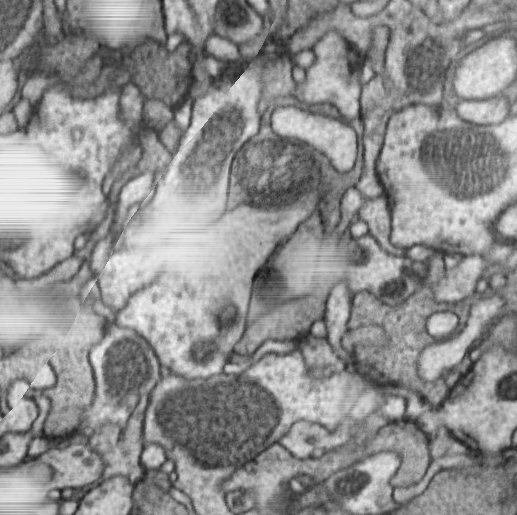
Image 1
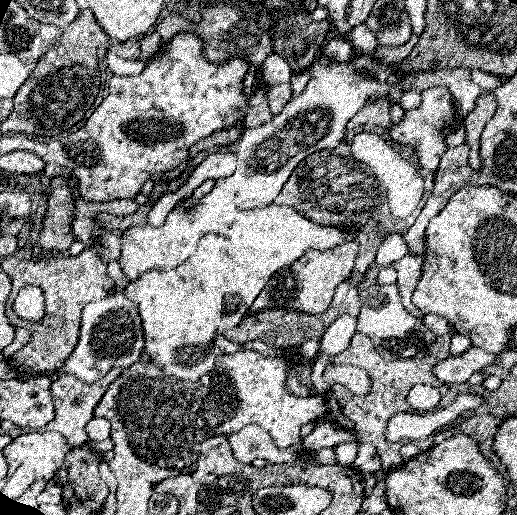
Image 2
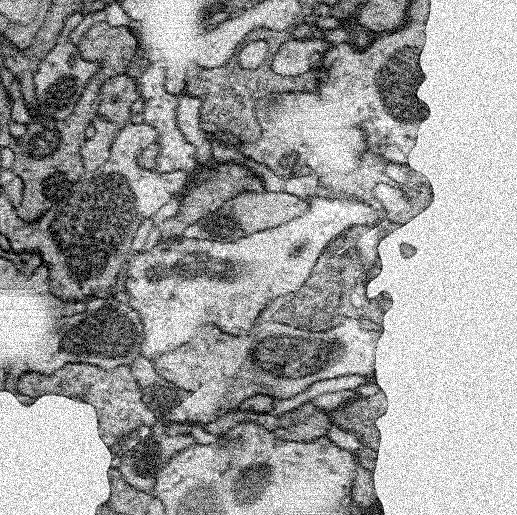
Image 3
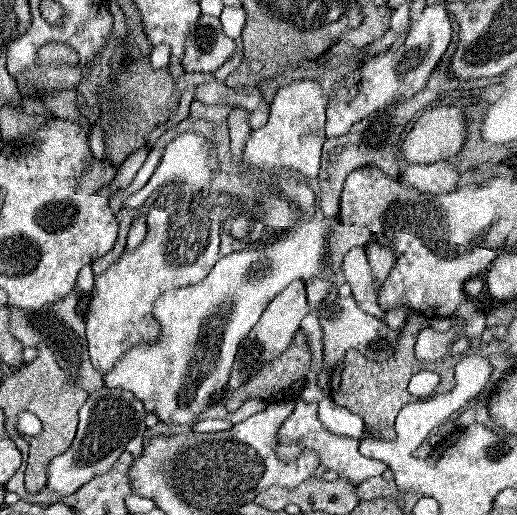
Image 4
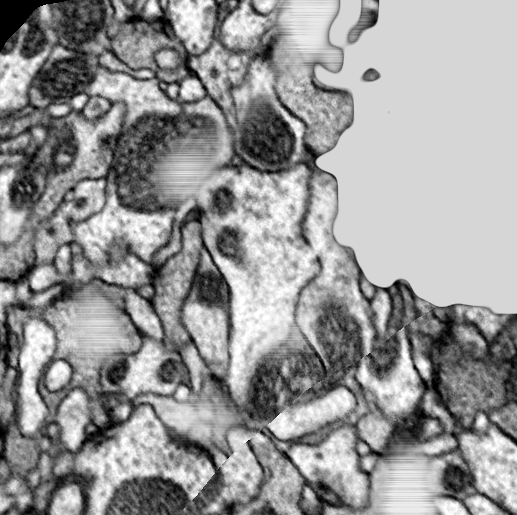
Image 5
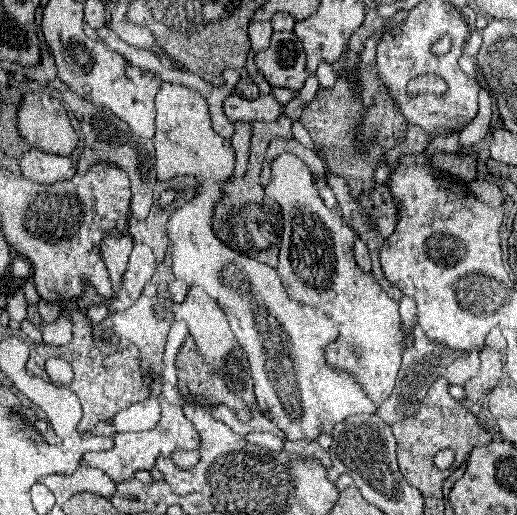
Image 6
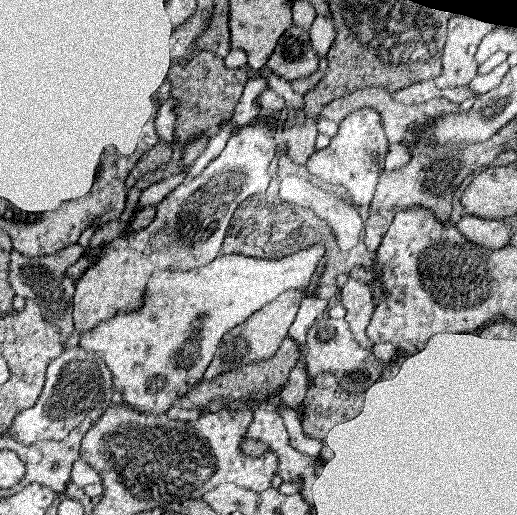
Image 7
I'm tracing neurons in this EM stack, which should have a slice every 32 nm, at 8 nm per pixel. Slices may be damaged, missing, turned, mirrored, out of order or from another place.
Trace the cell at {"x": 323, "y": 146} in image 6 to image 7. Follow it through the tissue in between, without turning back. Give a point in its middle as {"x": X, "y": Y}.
{"x": 206, "y": 93}

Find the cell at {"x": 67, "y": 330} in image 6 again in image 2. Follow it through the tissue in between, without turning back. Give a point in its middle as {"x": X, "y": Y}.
{"x": 454, "y": 370}

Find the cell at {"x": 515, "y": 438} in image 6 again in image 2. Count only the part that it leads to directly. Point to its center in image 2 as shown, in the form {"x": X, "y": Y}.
{"x": 6, "y": 246}

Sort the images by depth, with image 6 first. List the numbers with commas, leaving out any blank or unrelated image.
6, 4, 3, 7, 5, 1, 2

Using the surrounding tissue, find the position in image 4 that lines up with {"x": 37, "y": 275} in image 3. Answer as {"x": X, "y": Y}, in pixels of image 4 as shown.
{"x": 141, "y": 508}

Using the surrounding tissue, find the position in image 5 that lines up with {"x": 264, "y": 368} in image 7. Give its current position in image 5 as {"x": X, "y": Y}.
{"x": 177, "y": 300}

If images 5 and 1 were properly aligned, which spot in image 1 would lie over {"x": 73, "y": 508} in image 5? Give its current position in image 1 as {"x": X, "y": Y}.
{"x": 515, "y": 212}

